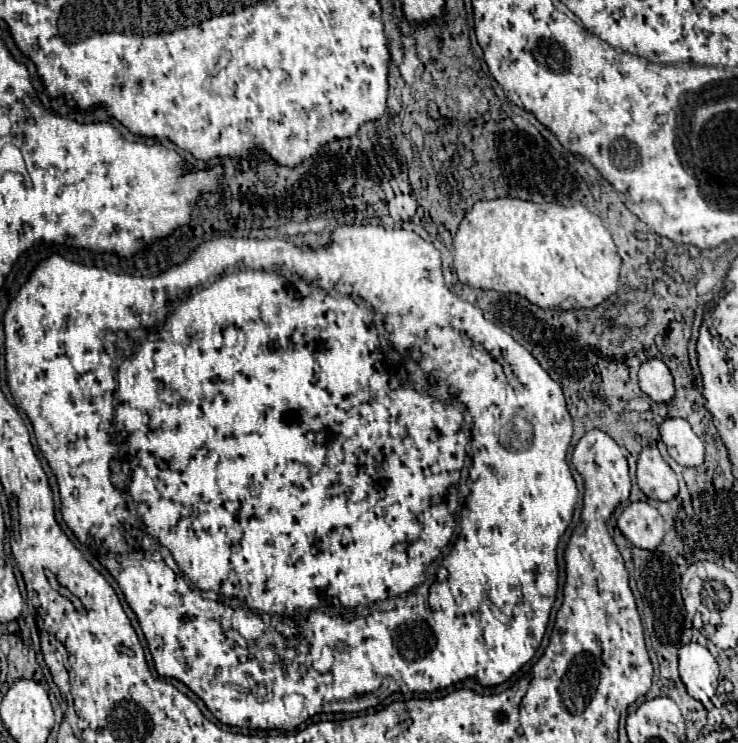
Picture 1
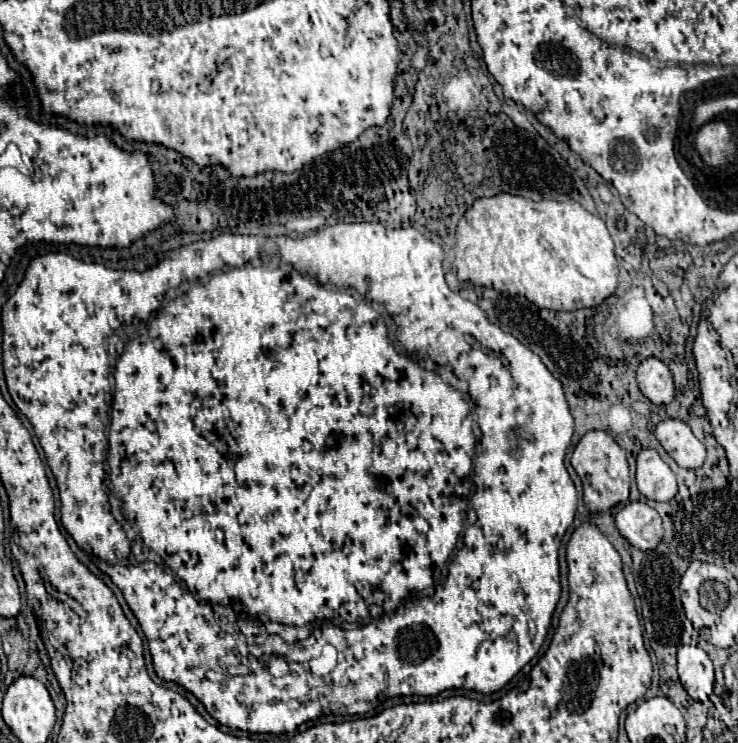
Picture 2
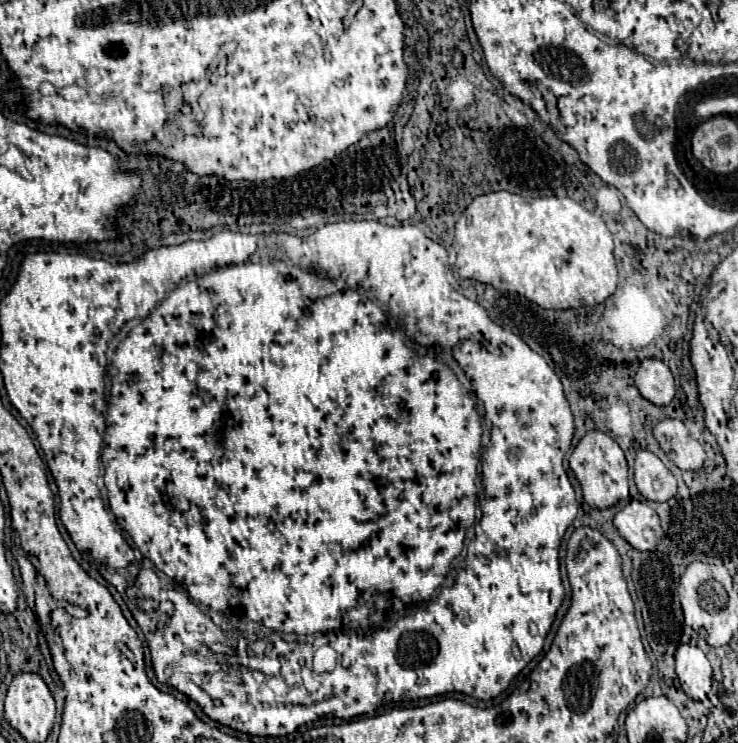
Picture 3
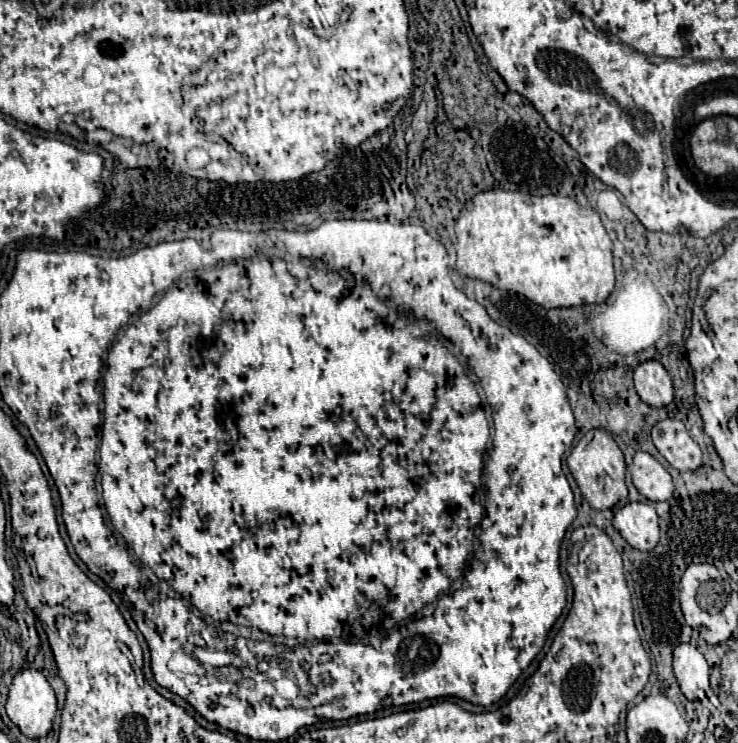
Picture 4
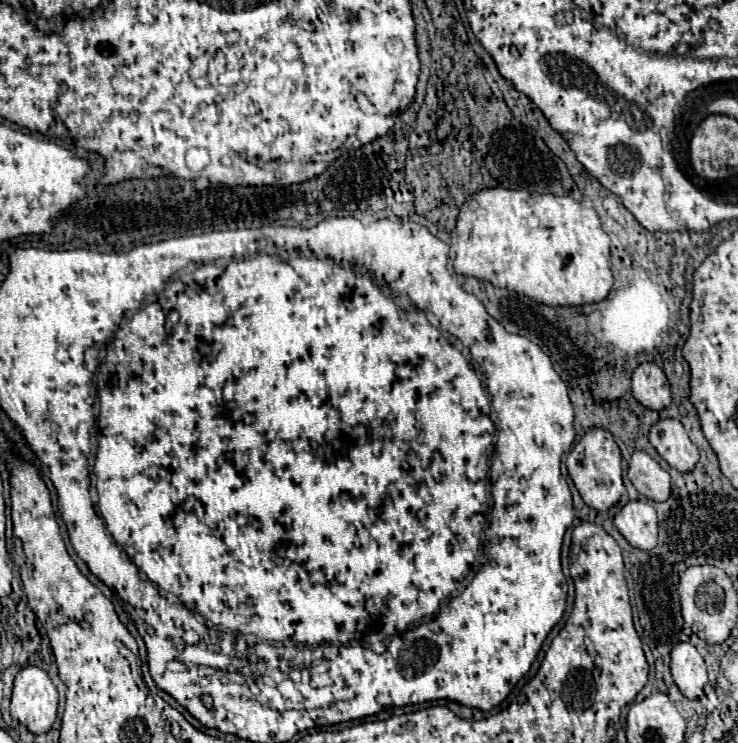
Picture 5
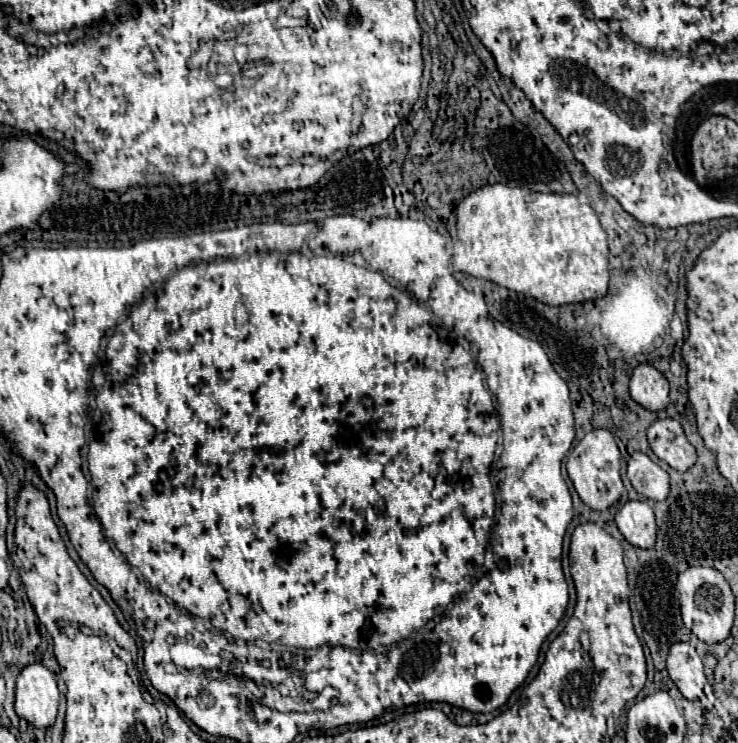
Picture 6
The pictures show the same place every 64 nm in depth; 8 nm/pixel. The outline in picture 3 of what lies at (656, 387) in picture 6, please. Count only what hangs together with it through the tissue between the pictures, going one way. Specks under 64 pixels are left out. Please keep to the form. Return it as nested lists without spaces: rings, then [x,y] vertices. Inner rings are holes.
[[[656,358],[642,360],[642,364],[634,376],[634,382],[636,382],[638,392],[656,406],[666,406],[674,398],[672,372],[664,362],[660,362]]]

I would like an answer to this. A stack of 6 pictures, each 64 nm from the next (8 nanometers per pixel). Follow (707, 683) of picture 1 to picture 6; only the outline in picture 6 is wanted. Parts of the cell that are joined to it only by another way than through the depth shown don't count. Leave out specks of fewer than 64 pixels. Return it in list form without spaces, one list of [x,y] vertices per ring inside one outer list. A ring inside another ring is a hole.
[[[676,642],[670,646],[668,674],[684,698],[688,700],[704,698],[702,688],[706,684],[706,676],[702,670],[702,660],[690,644]]]

